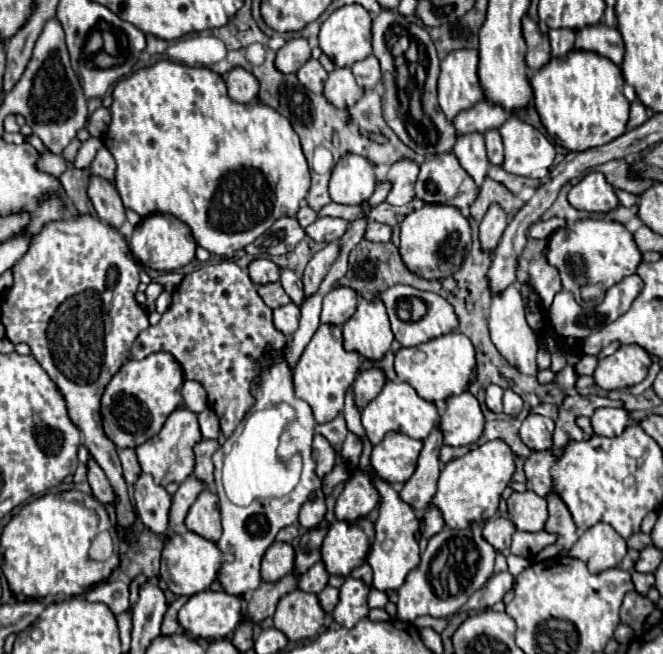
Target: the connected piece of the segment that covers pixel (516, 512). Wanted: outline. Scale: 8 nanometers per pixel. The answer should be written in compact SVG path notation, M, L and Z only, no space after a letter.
M533 491L511 493L507 499L509 521L519 531L541 531L547 521L547 501Z

